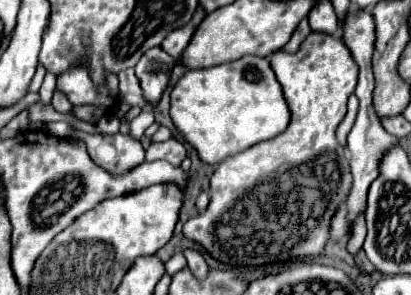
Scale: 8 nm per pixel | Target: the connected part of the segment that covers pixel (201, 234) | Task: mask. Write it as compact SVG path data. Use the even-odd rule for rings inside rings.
M310 33L298 53L288 55L276 51L270 65L290 109L288 129L270 141L262 141L222 161L210 177L210 203L206 211L188 219L184 225L184 235L188 239L200 243L216 261L228 267L264 267L322 255L330 237L330 221L352 187L346 151L336 139L336 129L346 115L346 101L354 93L358 81L358 67L352 63L348 47L336 37Z

